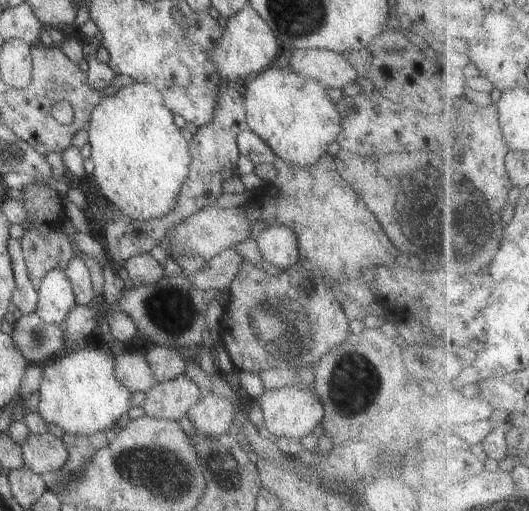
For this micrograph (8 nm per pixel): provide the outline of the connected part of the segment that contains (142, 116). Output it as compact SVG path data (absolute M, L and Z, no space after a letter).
M133 81L115 94L103 97L92 108L86 122L87 140L93 162L91 178L97 184L103 200L111 203L121 214L146 221L166 215L175 204L176 196L188 173L190 154L188 142L172 122L172 114L162 105L159 91L149 83Z

